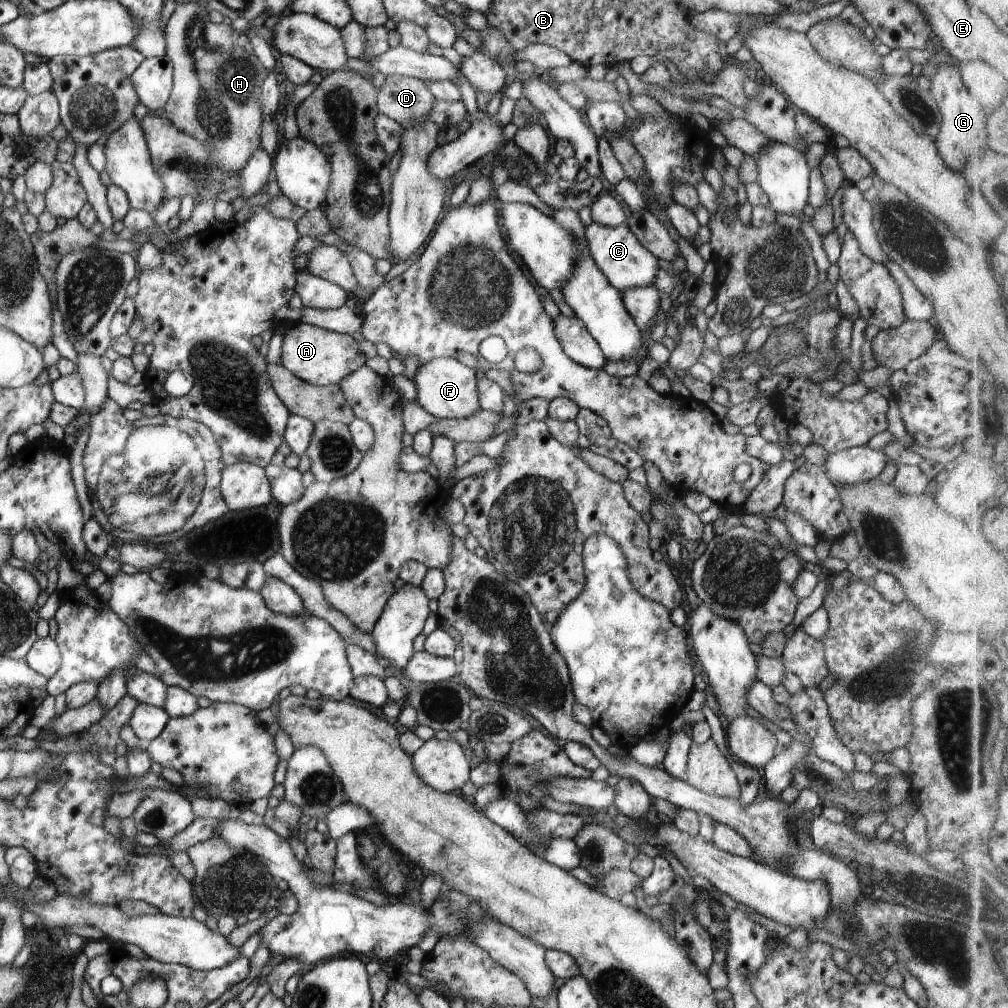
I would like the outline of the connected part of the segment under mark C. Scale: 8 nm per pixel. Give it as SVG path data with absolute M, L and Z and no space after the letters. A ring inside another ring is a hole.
M593 222L585 228L585 239L594 262L616 290L654 285L658 259L640 244L626 223L611 227Z

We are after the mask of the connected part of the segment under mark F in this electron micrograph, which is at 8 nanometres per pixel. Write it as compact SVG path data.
M438 357L425 362L417 368L413 382L417 392L416 402L436 418L466 418L480 409L476 372L455 357Z

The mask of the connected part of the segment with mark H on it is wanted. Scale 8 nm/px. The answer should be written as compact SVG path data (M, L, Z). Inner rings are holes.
M180 2L165 28L166 56L173 64L173 87L162 110L178 130L213 146L213 163L220 170L237 174L246 164L249 156L260 145L260 133L263 120L260 109L260 93L266 78L264 68L255 55L250 39L230 25L212 23L207 6L201 2Z

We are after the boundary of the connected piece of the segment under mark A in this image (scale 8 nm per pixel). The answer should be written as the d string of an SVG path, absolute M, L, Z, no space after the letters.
M302 322L287 325L283 334L281 365L304 382L318 386L333 385L366 364L367 357L358 344L346 333L335 333Z

